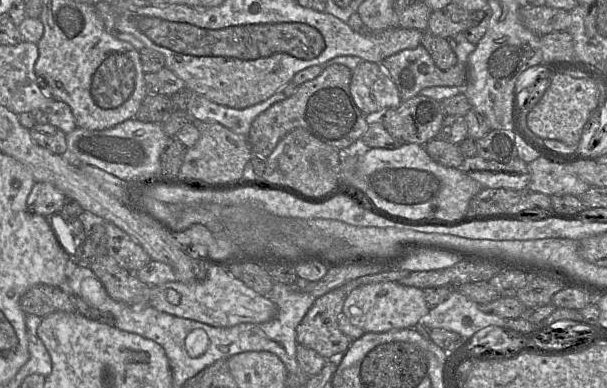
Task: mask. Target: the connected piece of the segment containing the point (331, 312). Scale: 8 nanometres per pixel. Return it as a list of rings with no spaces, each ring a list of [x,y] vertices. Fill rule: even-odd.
[[[335,288],[316,298],[296,328],[297,343],[315,350],[326,359],[340,357],[352,343],[338,325],[345,299],[343,288]]]

